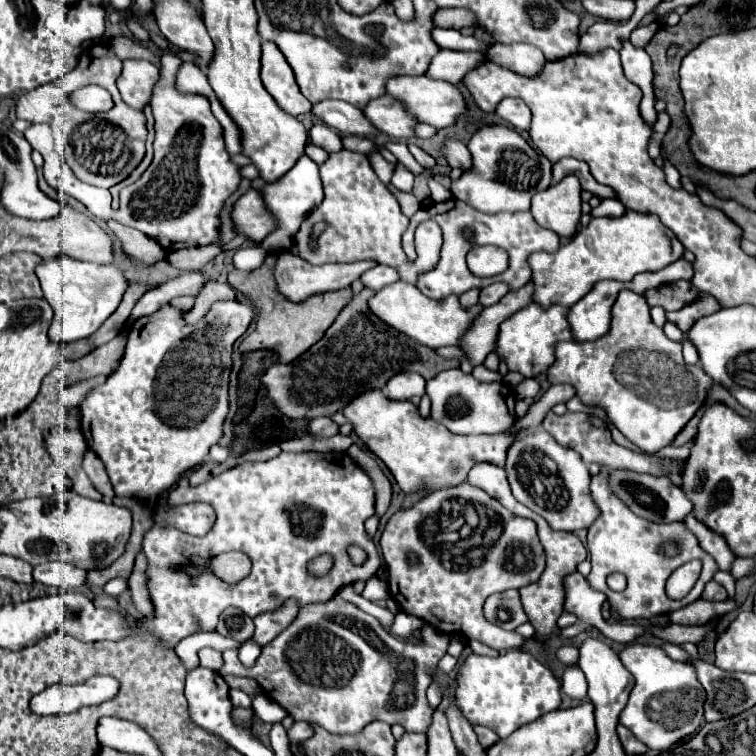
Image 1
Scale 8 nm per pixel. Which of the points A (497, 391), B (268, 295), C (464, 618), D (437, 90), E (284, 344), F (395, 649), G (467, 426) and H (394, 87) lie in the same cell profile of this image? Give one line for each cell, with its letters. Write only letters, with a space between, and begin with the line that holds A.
A G
B E
C
D H
F

